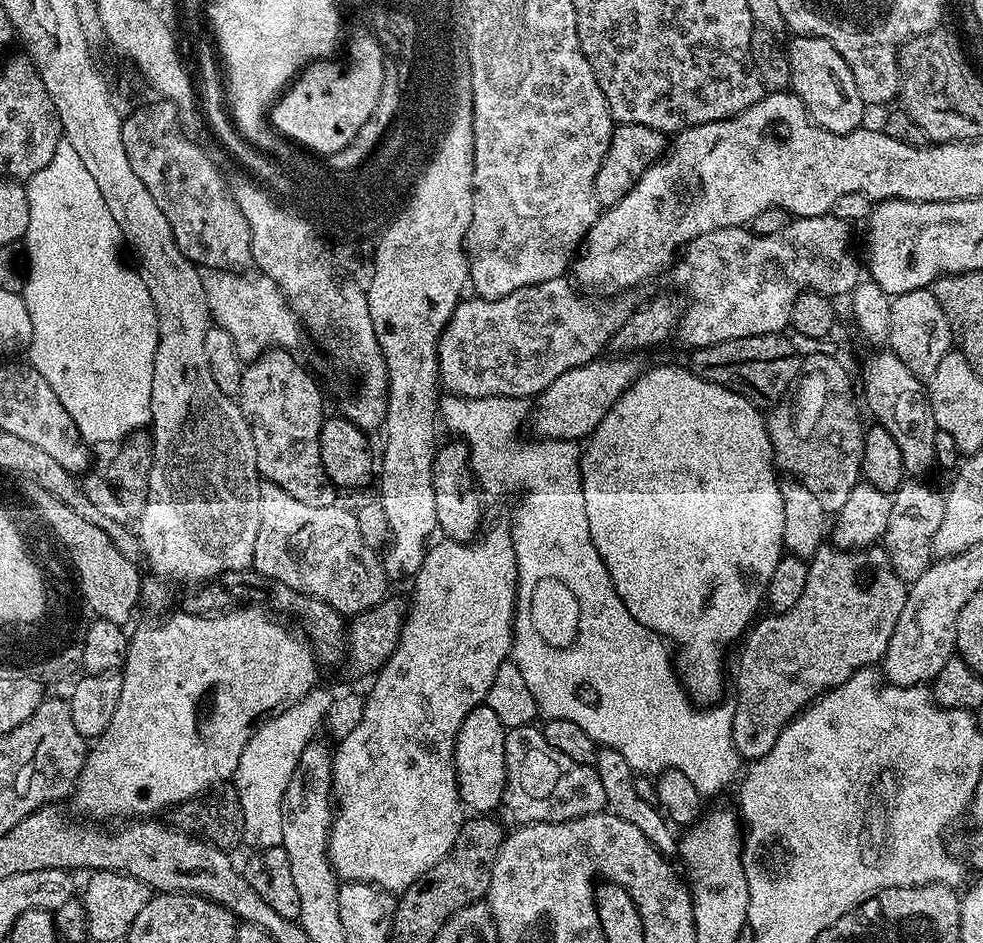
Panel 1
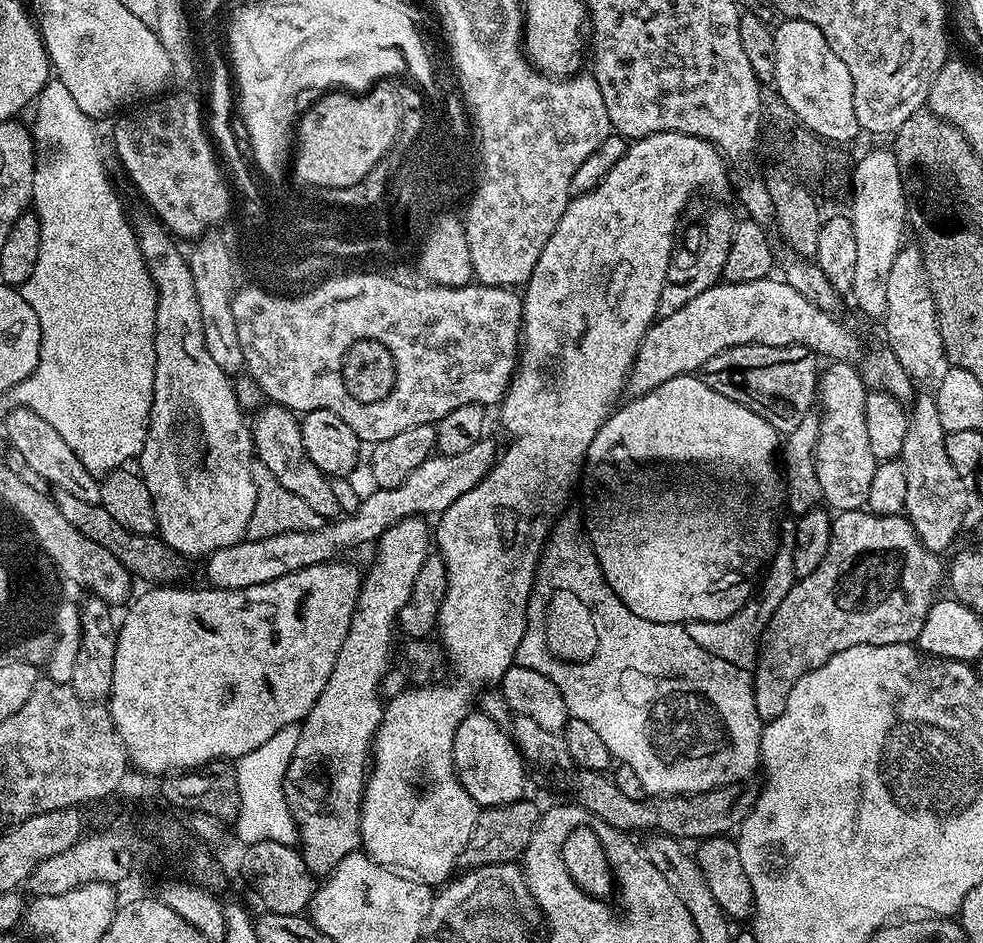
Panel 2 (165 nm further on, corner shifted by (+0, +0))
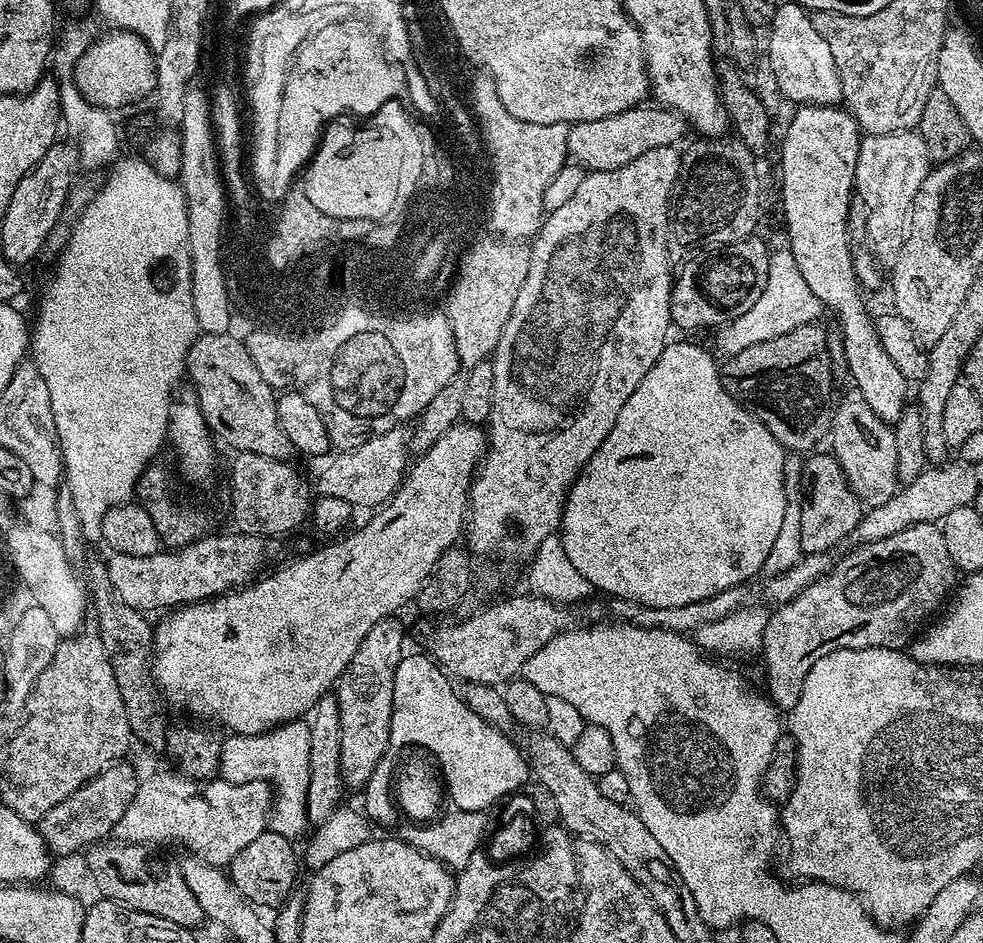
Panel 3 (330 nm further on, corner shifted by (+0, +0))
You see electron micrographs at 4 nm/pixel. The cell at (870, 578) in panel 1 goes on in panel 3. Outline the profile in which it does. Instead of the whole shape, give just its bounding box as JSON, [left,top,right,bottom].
[762,524,958,710]

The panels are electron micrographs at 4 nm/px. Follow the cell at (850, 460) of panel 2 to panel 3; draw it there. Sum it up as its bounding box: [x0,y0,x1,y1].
[830,390,898,508]

